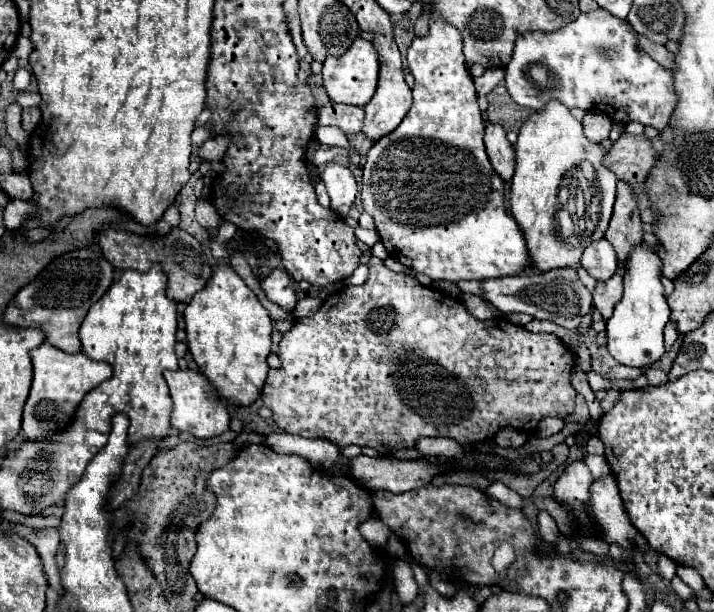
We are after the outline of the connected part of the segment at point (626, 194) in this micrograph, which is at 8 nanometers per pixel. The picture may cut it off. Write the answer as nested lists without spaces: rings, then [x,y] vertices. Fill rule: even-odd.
[[[618,182],[614,212],[604,238],[614,246],[620,268],[624,268],[626,258],[642,240],[642,222],[636,204],[636,194],[632,192],[632,186],[626,182]]]

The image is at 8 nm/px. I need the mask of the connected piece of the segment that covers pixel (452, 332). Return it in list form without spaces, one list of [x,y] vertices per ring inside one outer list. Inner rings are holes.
[[[384,264],[370,266],[370,274],[368,274],[366,284],[340,288],[323,301],[322,308],[314,316],[296,320],[294,328],[284,334],[284,338],[280,342],[278,356],[282,360],[282,368],[268,372],[268,378],[266,378],[264,390],[262,390],[262,402],[264,402],[264,406],[268,406],[272,410],[274,422],[284,432],[300,434],[304,438],[326,438],[340,448],[356,444],[360,448],[364,448],[364,446],[376,448],[378,452],[396,452],[396,450],[404,450],[404,448],[414,448],[416,442],[424,436],[448,436],[464,446],[464,444],[492,440],[498,430],[508,428],[508,426],[514,430],[522,430],[526,434],[532,434],[532,432],[536,432],[538,422],[546,416],[566,418],[574,410],[574,398],[576,398],[576,392],[570,384],[570,374],[572,374],[572,368],[576,366],[576,356],[570,352],[570,348],[558,336],[534,334],[534,332],[528,332],[526,328],[516,326],[516,324],[510,326],[510,322],[502,316],[492,318],[492,320],[476,320],[466,310],[462,300],[458,300],[442,290],[436,290],[436,288],[430,290],[428,286],[422,286],[418,280],[414,280],[406,274],[398,274],[398,272],[388,270]]]

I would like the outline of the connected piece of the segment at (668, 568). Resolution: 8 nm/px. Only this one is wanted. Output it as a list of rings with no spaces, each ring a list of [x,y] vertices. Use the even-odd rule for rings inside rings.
[[[664,555],[658,556],[658,571],[661,570],[661,576],[665,579],[672,580],[676,575],[677,565],[674,561]]]

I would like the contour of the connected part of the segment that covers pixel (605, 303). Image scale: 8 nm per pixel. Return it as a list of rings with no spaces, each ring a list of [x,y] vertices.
[[[620,270],[606,282],[598,282],[596,288],[592,290],[594,296],[594,308],[602,314],[604,320],[608,320],[612,316],[612,310],[616,306],[616,302],[620,302],[622,298],[622,278],[620,278]]]

